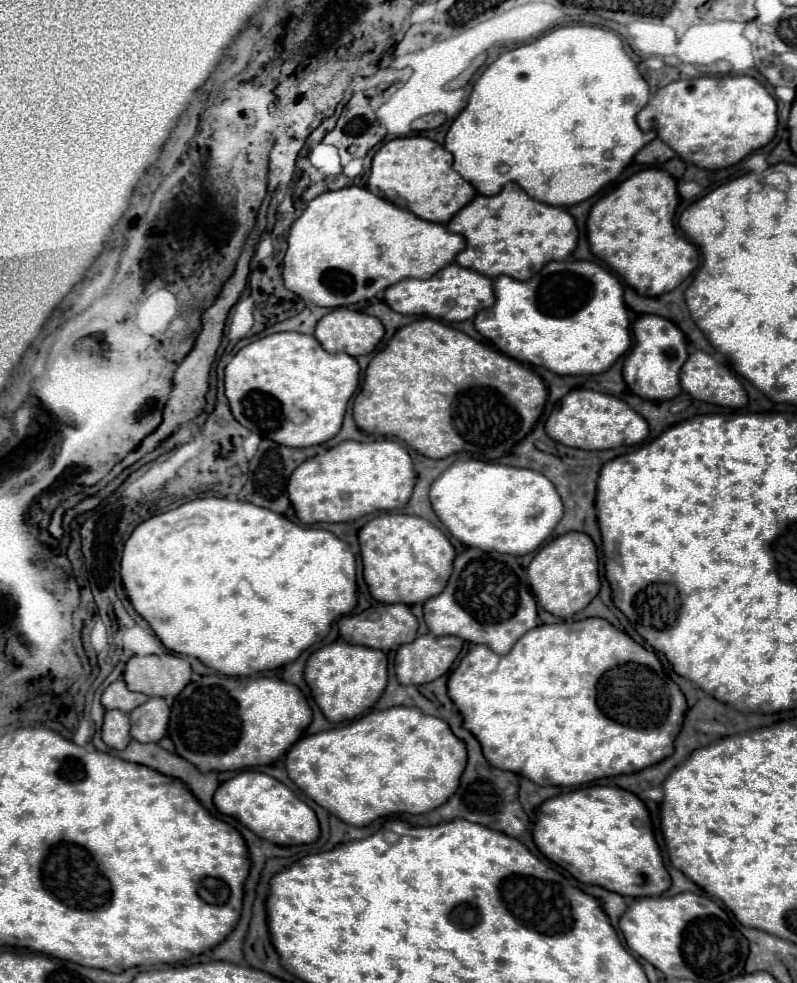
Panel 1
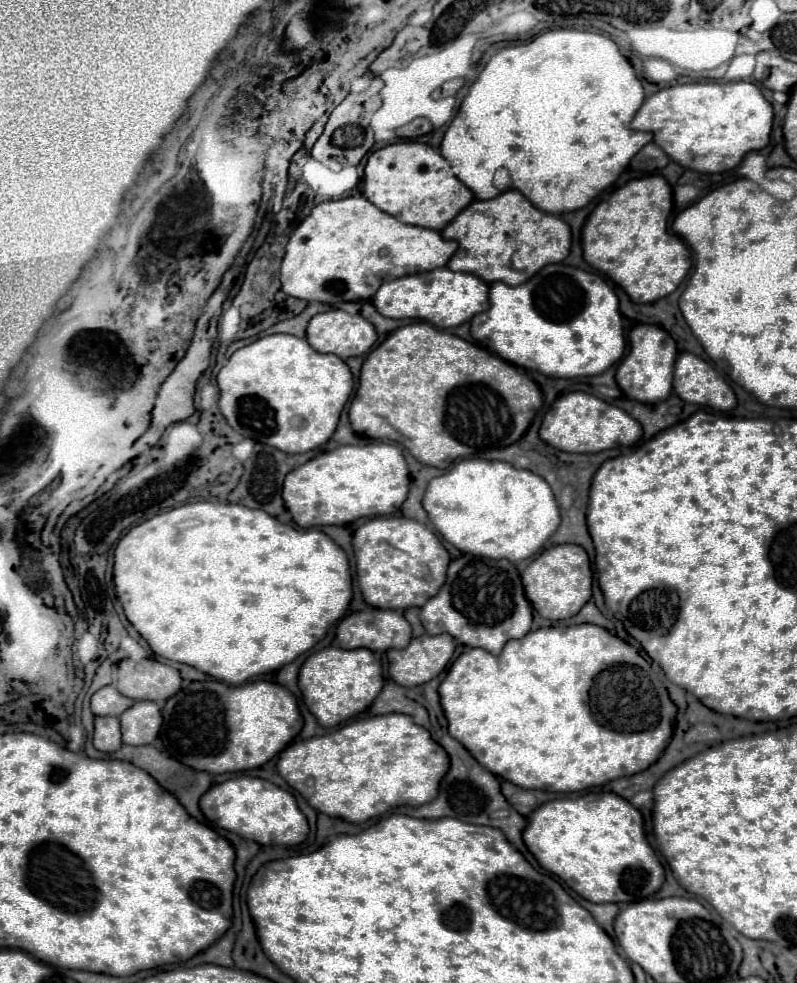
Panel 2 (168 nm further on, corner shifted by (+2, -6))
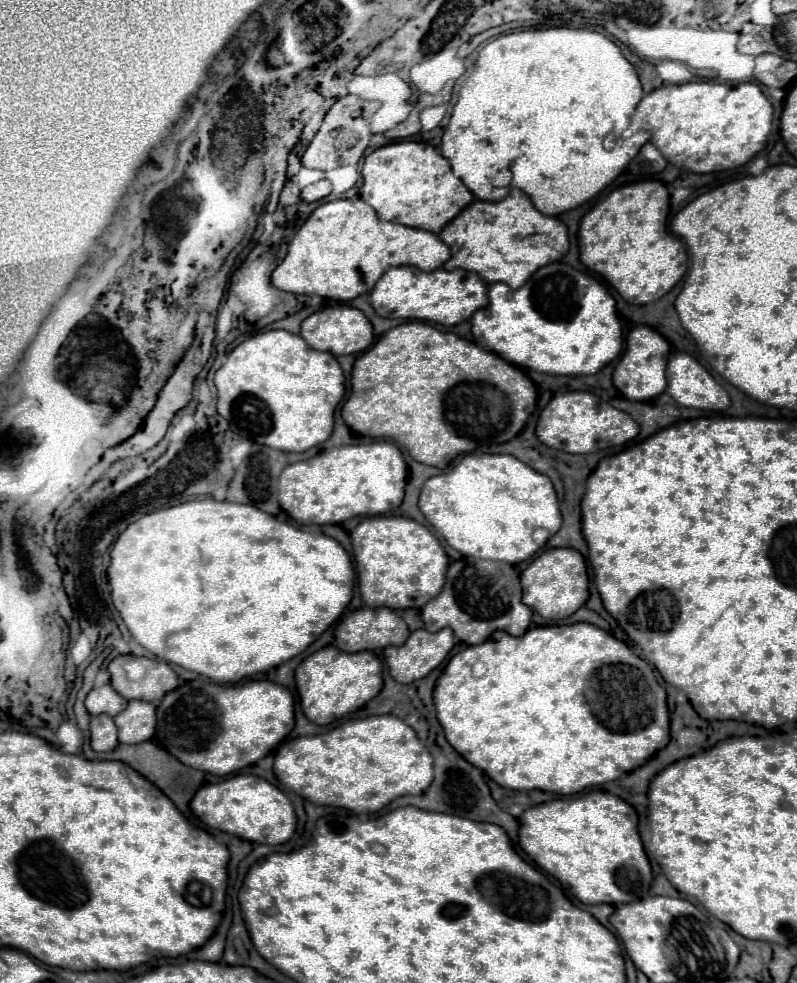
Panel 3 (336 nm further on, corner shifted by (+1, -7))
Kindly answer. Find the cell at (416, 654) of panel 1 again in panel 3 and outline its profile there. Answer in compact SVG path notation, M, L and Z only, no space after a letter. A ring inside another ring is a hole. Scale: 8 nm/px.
M419 628L411 632L403 646L387 646L381 650L383 660L389 666L391 656L391 676L401 684L411 684L415 680L425 678L431 670L435 670L451 652L455 644L455 636L451 628L443 628L441 632L427 632Z

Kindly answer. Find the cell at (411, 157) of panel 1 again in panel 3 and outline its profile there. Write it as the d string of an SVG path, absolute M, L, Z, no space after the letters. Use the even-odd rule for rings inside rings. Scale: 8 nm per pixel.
M393 142L371 152L363 162L361 198L377 212L381 220L397 222L409 228L439 234L465 206L473 202L473 194L453 176L449 160L433 146L423 142Z

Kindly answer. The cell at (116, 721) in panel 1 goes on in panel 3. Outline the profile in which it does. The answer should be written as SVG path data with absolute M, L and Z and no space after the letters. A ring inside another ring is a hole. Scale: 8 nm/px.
M93 716L91 724L91 748L95 752L107 752L113 750L119 742L117 742L117 728L111 716Z

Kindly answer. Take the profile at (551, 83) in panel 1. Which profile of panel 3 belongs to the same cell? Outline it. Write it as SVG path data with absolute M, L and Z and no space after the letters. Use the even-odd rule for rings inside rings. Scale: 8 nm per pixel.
M547 28L547 30L519 30L519 32L501 34L499 38L491 40L489 44L485 44L479 50L479 56L477 56L477 60L473 64L473 72L463 82L463 86L459 90L459 100L453 106L451 120L449 120L449 124L445 128L445 134L443 134L443 140L441 140L441 154L451 162L453 174L457 178L461 178L463 184L479 200L491 200L491 202L495 202L495 200L501 200L505 196L505 188L493 188L491 180L493 180L493 176L499 170L507 168L513 174L515 186L519 190L523 190L533 200L535 208L541 214L557 216L557 214L563 214L567 210L573 210L573 208L581 206L583 202L591 200L601 190L605 190L623 172L623 168L629 164L629 160L635 158L635 154L641 150L641 146L649 140L649 132L639 132L639 134L635 134L633 138L627 138L627 140L621 138L621 132L629 126L631 114L635 112L635 108L637 108L637 104L639 104L641 98L643 98L643 90L641 90L641 82L639 82L639 76L637 76L635 68L621 54L621 50L619 50L617 44L613 44L607 36L603 36L603 34L595 32L595 30L587 30L587 28ZM607 134L615 134L617 136L617 142L615 142L613 150L605 150L603 148L603 140L605 140Z

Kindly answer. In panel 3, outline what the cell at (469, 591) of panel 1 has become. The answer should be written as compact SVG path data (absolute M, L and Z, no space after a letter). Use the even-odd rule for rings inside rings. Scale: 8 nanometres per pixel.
M457 560L449 566L447 582L439 596L429 600L421 610L421 618L429 632L451 628L465 644L481 644L495 630L521 636L531 624L531 610L521 602L519 572L511 564L495 564L493 572L477 570L471 562Z

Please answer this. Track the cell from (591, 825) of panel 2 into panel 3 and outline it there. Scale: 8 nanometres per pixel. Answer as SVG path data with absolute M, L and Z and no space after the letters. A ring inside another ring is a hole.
M593 790L575 798L555 798L527 808L519 818L519 846L545 872L561 880L583 904L619 904L647 896L651 886L651 864L637 834L637 812L619 796Z

